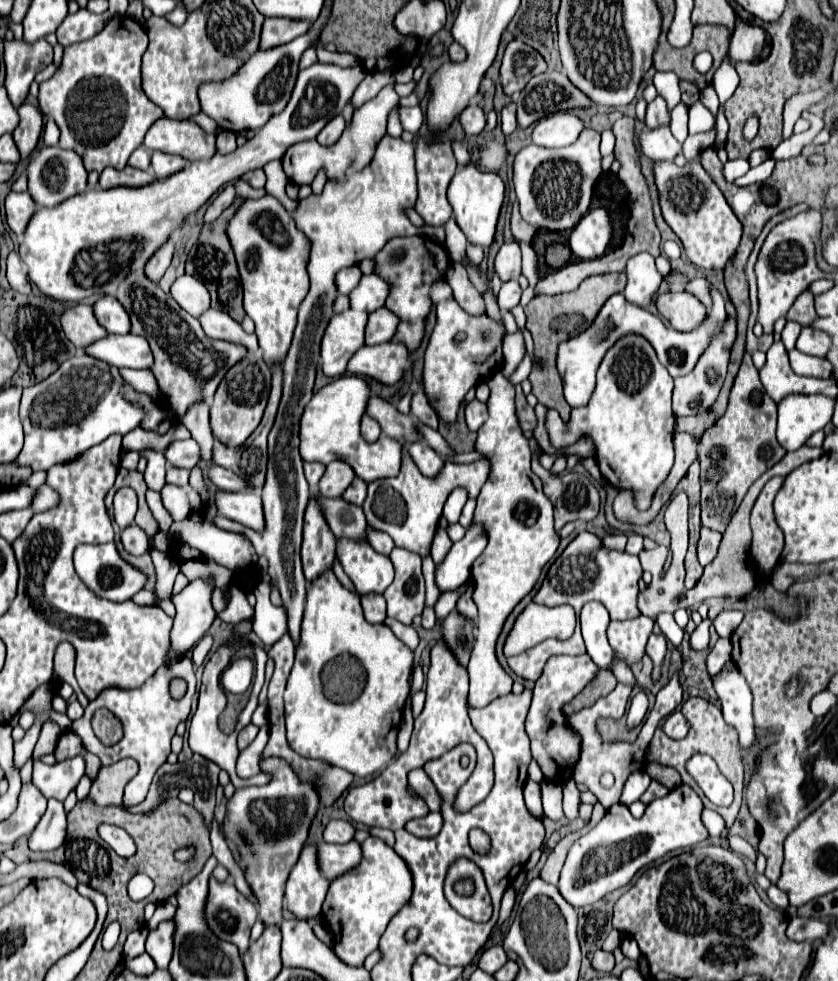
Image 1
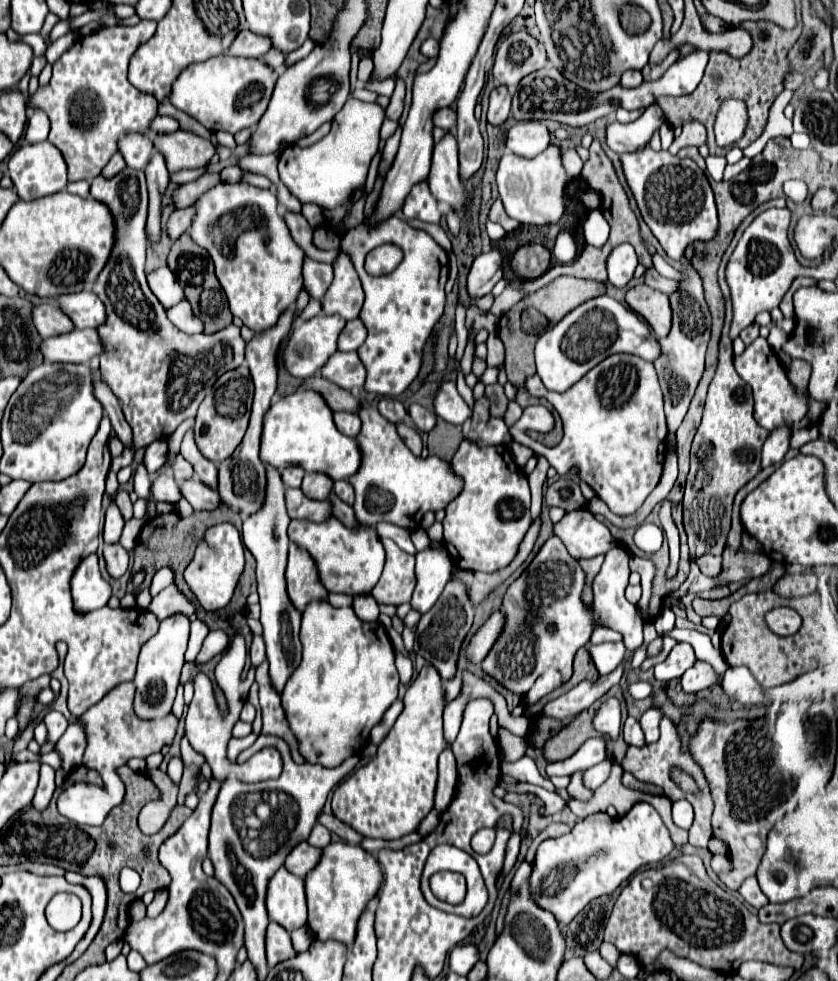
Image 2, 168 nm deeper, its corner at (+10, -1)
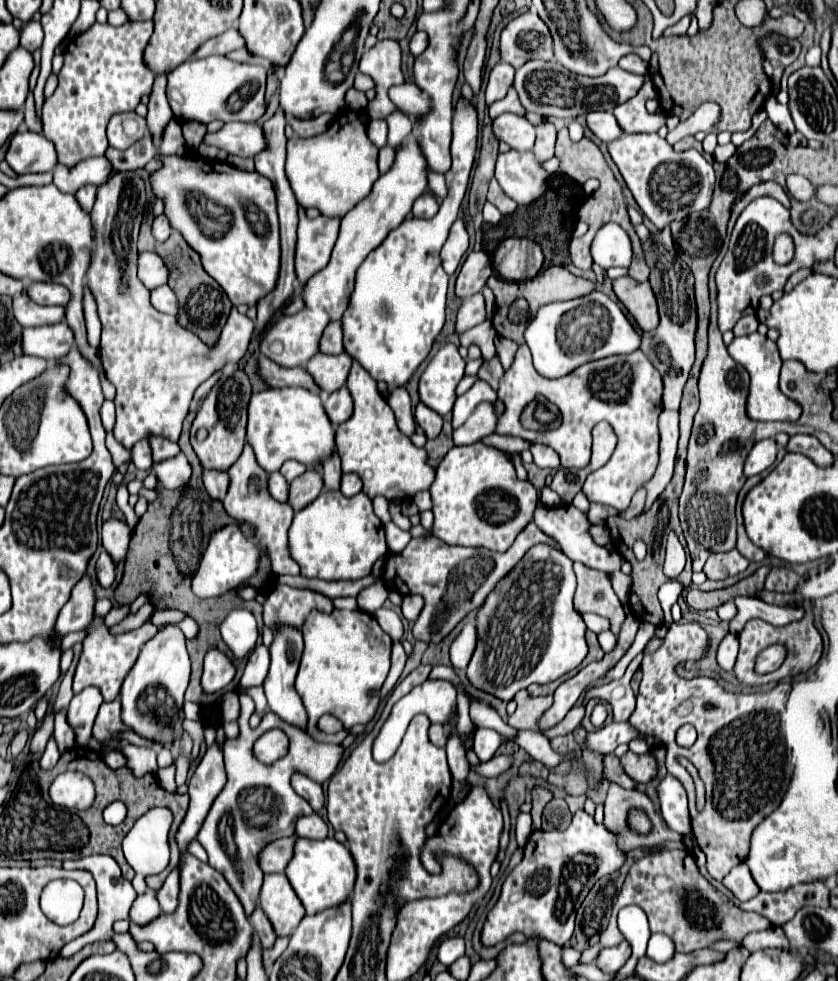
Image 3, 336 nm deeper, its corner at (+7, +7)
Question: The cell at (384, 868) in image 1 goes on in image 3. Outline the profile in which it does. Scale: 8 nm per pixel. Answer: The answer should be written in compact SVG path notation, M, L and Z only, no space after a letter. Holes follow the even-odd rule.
M326 837L322 841L298 839L296 841L296 857L292 857L286 877L292 881L296 895L306 907L308 915L316 915L318 911L338 907L352 897L356 883L356 861L346 845L336 841L334 837Z

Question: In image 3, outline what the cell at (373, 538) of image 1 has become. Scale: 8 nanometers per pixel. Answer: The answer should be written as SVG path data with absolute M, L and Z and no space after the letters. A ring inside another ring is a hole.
M334 455L326 461L324 469L324 485L330 491L338 491L340 489L340 477L342 477L342 469L340 469L340 457Z

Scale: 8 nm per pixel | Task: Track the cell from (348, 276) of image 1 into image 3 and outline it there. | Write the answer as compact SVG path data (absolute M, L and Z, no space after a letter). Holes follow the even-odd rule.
M298 207L298 243L296 243L296 275L302 285L328 265L332 245L338 237L340 219L306 217L306 209Z

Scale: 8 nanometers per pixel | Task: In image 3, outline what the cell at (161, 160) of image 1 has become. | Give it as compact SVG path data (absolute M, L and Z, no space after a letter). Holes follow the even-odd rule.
M118 113L116 117L112 117L112 121L108 123L108 141L110 147L114 149L128 149L130 145L134 145L138 139L142 139L146 135L146 119L132 113Z

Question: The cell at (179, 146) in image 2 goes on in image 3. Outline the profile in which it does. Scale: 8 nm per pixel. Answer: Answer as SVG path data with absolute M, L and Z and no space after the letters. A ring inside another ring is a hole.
M226 123L220 131L206 133L204 143L238 157L254 157L266 147L262 127L256 123Z

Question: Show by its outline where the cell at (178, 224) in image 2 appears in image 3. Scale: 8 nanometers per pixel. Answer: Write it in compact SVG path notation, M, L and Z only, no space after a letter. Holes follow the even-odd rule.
M158 215L154 219L154 237L156 237L156 241L164 243L164 239L168 239L170 233L172 233L172 225L170 225L168 217L166 215Z

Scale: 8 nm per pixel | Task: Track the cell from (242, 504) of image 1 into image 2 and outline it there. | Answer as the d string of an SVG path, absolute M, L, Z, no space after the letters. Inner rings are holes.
M191 477L189 481L181 483L181 495L191 503L193 509L215 509L221 503L221 497L217 491L207 487L205 483L197 481L197 477Z

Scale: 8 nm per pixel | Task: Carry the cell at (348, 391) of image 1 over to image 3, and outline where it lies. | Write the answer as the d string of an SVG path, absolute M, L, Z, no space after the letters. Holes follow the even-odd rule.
M284 387L284 389L266 389L252 395L252 401L248 405L248 443L254 447L258 463L268 471L278 471L280 465L288 459L302 461L306 467L314 467L316 463L324 465L326 459L330 459L336 453L336 431L322 407L322 401L318 395L310 393L304 387Z

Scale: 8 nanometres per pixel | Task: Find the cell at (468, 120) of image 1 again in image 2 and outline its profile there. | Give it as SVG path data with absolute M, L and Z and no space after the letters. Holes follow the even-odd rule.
M445 107L445 109L437 109L437 113L433 115L433 123L435 123L435 127L441 127L443 131L453 129L453 127L455 127L455 121L457 121L455 111L451 111L449 107Z

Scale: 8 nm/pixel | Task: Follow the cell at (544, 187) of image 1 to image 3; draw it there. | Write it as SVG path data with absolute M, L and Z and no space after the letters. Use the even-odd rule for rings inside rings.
M532 151L500 153L496 161L496 179L502 191L518 205L540 201L548 189L550 173Z

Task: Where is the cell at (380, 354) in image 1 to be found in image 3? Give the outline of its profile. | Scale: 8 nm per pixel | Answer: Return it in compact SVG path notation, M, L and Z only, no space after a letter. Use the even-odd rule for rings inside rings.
M346 351L340 355L318 353L316 357L312 357L312 361L308 361L306 367L322 391L334 393L346 385L352 367L352 357Z

